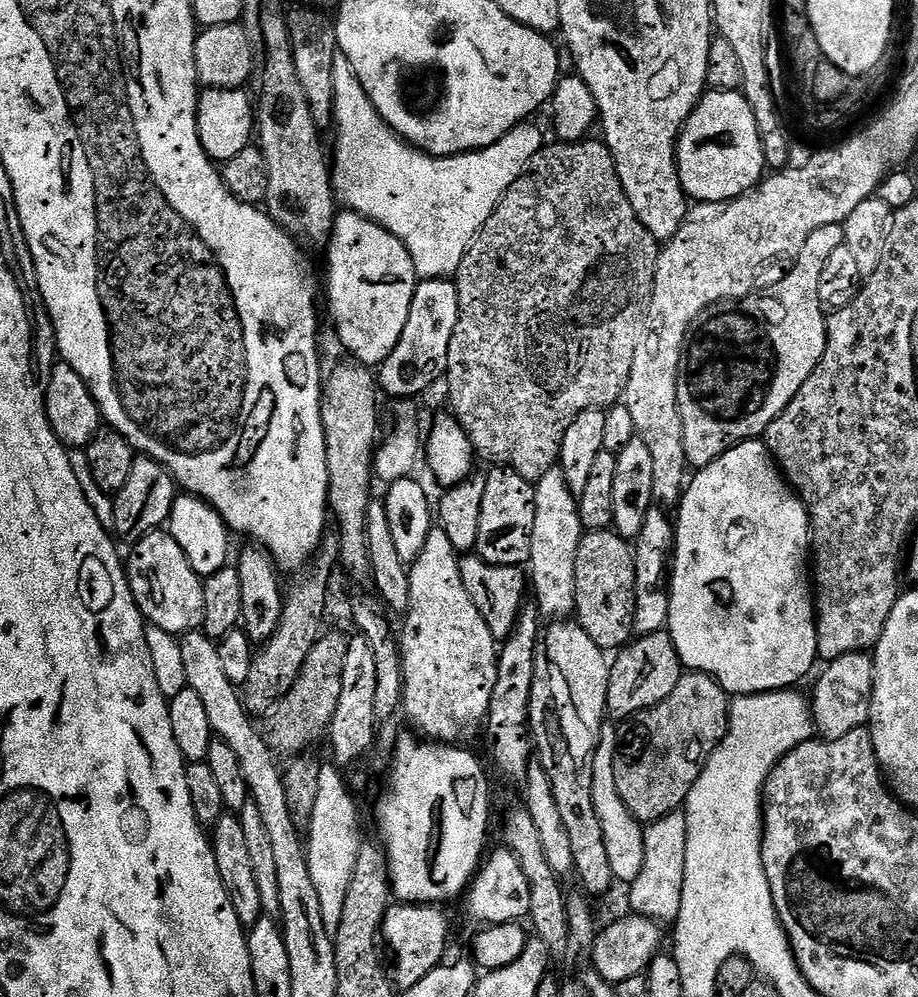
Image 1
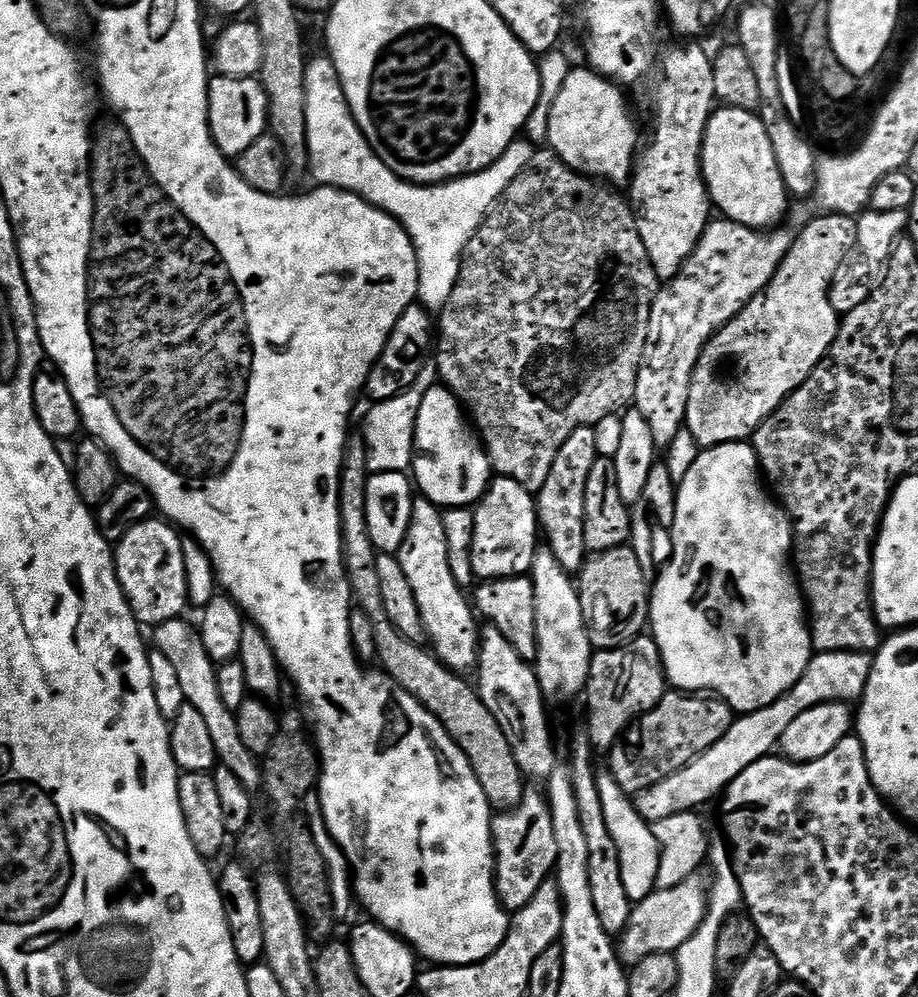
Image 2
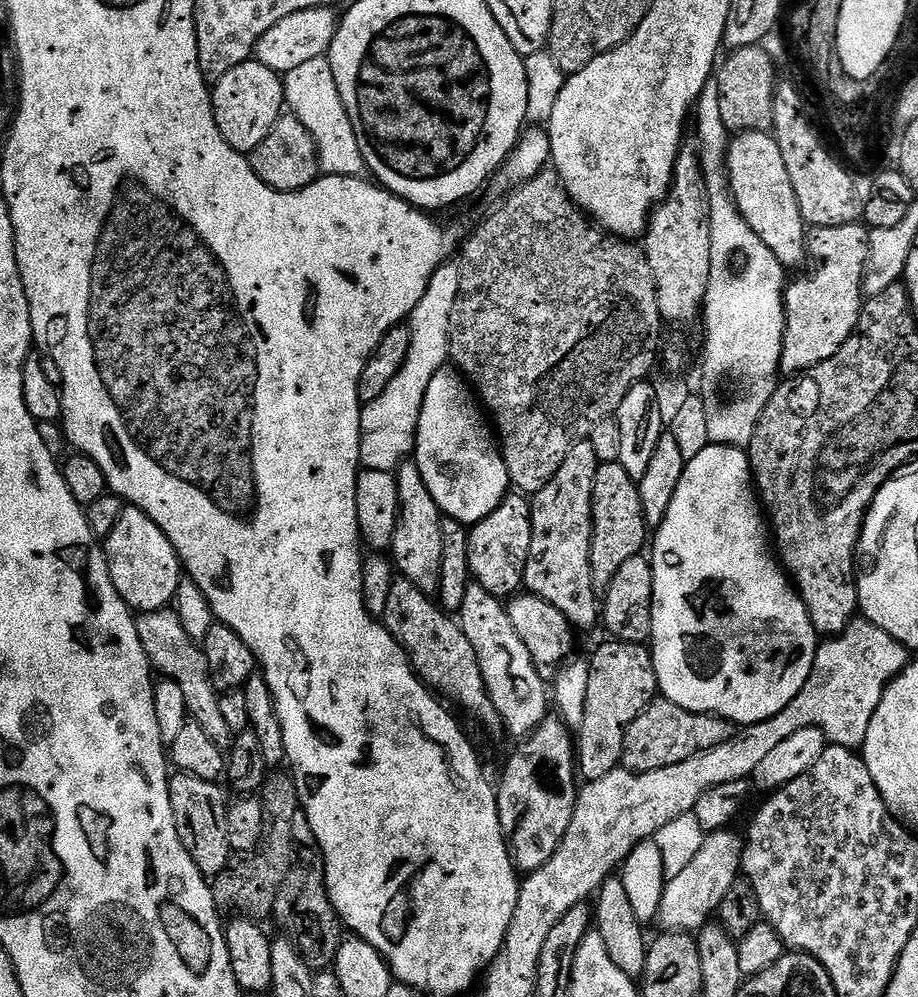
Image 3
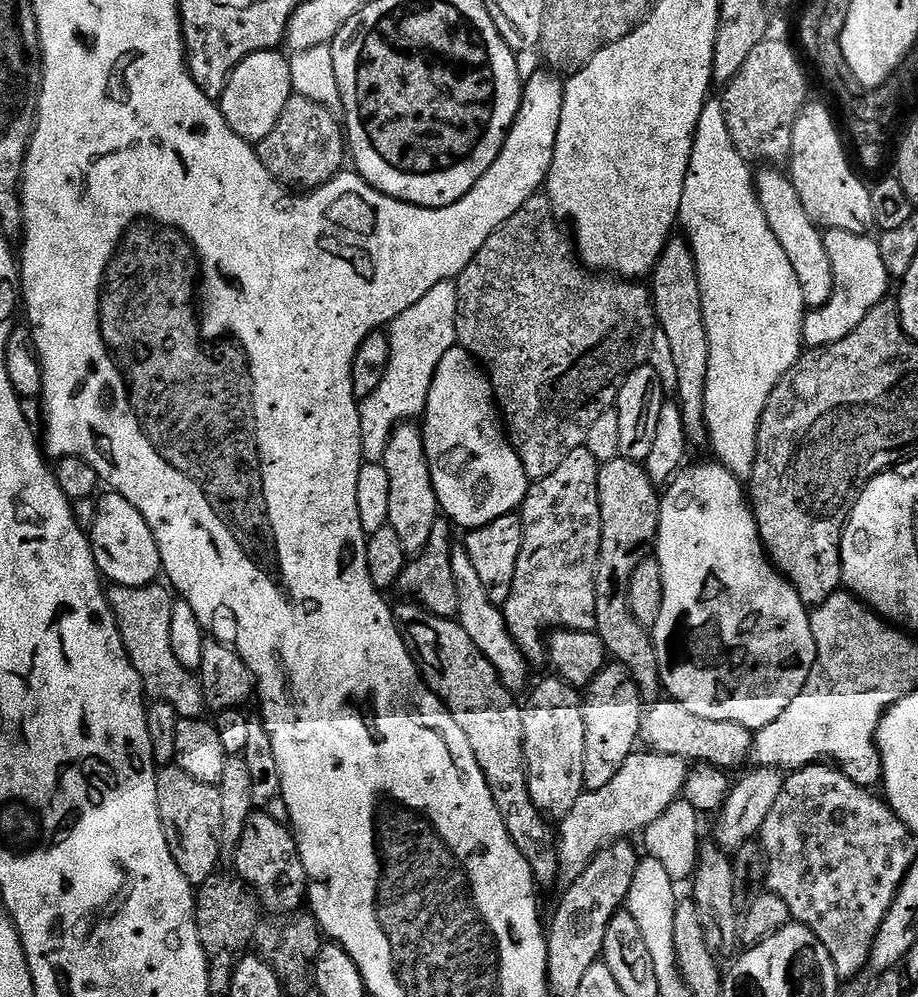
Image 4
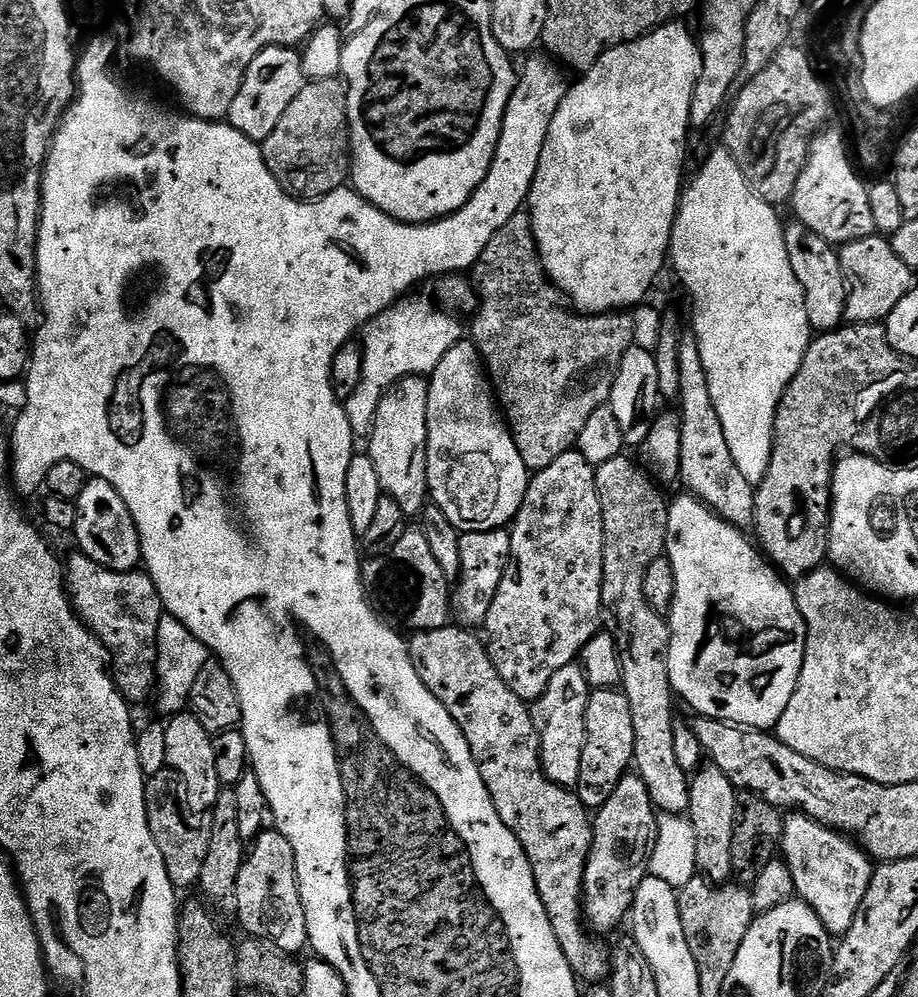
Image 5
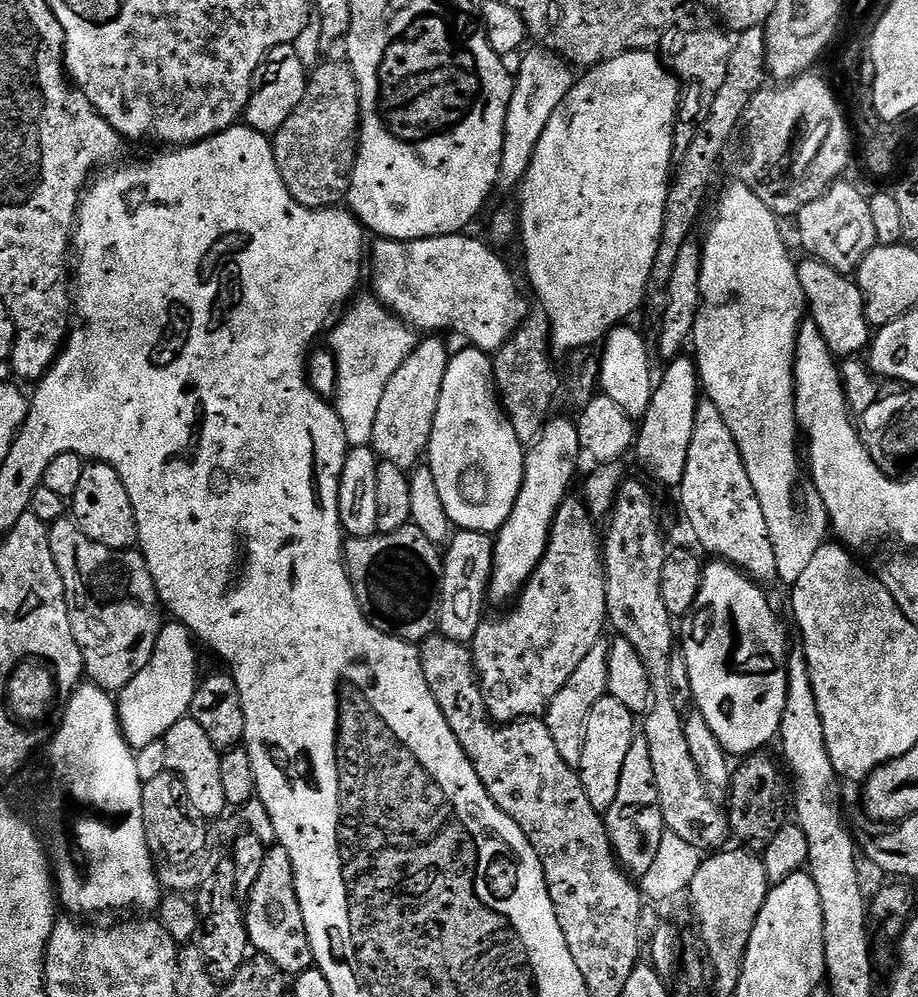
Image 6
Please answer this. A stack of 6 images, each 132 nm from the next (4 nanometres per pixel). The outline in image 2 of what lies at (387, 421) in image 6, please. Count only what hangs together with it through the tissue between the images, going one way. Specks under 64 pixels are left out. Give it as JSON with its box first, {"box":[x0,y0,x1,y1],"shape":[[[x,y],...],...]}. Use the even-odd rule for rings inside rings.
{"box":[398,498,481,674],"shape":[[[416,498],[412,501],[412,517],[406,534],[399,541],[398,559],[406,579],[417,600],[421,620],[427,639],[432,639],[431,647],[445,668],[457,674],[468,674],[478,664],[481,629],[476,629],[477,613],[466,597],[465,589],[454,582],[450,574],[450,558],[446,550],[446,526],[444,512],[429,500]]]}

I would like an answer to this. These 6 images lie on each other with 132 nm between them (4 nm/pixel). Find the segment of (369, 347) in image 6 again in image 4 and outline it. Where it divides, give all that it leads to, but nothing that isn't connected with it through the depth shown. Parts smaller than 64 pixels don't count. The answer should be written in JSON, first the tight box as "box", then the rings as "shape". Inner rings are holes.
{"box":[359,282,457,464],"shape":[[[445,282],[434,286],[434,290],[426,294],[426,298],[414,302],[410,310],[402,310],[402,314],[398,314],[398,318],[394,318],[392,323],[387,325],[390,362],[386,366],[386,374],[378,390],[374,390],[370,398],[359,401],[362,454],[367,463],[379,464],[383,461],[388,439],[397,426],[423,417],[424,407],[428,405],[430,398],[430,386],[438,370],[438,362],[442,362],[442,358],[446,358],[446,354],[457,347],[457,314],[456,285]]]}

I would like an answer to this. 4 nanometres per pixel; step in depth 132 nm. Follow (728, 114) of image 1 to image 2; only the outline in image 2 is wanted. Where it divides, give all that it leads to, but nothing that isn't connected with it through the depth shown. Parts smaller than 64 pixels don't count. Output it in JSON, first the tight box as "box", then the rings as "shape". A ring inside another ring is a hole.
{"box":[700,106,790,230],"shape":[[[727,106],[717,107],[713,111],[712,117],[708,119],[702,142],[700,169],[704,172],[704,184],[708,187],[708,195],[712,197],[715,211],[721,217],[757,230],[772,230],[783,225],[780,223],[788,212],[790,193],[784,185],[782,170],[778,170],[778,158],[774,158],[774,146],[770,142],[770,134],[756,112]]]}

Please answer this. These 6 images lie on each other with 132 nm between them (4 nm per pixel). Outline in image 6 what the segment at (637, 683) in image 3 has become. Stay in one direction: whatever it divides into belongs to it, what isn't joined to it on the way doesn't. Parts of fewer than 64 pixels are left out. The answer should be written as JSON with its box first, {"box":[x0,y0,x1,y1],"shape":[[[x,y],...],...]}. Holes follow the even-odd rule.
{"box":[578,696,638,812],"shape":[[[603,696],[590,709],[590,718],[586,718],[586,743],[582,746],[582,762],[578,771],[582,790],[586,790],[586,798],[590,798],[590,806],[594,806],[596,812],[608,812],[618,795],[622,766],[632,741],[638,736],[637,728],[637,717],[622,702],[618,702],[618,698]]]}

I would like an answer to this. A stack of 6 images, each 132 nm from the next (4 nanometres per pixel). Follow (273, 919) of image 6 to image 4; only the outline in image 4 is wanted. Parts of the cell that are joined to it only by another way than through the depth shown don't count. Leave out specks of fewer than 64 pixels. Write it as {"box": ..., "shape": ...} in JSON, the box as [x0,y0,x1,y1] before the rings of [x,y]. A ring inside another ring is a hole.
{"box":[234,810,308,918],"shape":[[[256,810],[249,816],[246,830],[242,830],[242,838],[236,847],[234,872],[255,892],[265,913],[284,918],[301,911],[308,891],[308,875],[302,866],[296,838],[289,825],[279,824],[274,817],[267,816],[268,814],[267,811]]]}

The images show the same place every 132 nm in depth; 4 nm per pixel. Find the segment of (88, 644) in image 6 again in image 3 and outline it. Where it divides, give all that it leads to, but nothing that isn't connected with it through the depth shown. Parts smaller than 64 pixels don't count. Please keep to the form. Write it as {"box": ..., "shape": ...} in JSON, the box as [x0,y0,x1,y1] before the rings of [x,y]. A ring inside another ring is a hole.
{"box":[136,607,234,750],"shape":[[[171,607],[158,608],[153,612],[141,612],[136,616],[136,629],[138,638],[142,638],[142,646],[153,669],[159,675],[161,672],[162,675],[169,676],[180,687],[179,699],[186,702],[191,719],[200,724],[202,730],[206,730],[214,746],[222,750],[231,749],[234,734],[230,726],[226,726],[226,721],[222,719],[222,713],[218,710],[220,692],[212,684],[204,649],[197,641],[190,638],[190,634],[186,634],[182,618],[178,618],[178,614]]]}

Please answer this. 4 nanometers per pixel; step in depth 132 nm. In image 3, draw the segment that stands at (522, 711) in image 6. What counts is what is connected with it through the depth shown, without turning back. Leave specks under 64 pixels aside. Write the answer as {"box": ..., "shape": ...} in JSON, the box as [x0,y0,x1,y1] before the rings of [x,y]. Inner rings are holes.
{"box":[524,439,602,629],"shape":[[[591,439],[578,440],[576,445],[566,454],[566,462],[558,466],[558,474],[542,486],[542,490],[531,497],[532,505],[532,541],[530,542],[530,558],[526,558],[526,574],[524,588],[533,592],[538,598],[558,606],[562,614],[571,622],[573,629],[592,628],[601,623],[602,604],[598,593],[594,590],[594,582],[590,578],[590,550],[592,549],[592,491],[594,490],[594,474],[598,461],[594,454]]]}

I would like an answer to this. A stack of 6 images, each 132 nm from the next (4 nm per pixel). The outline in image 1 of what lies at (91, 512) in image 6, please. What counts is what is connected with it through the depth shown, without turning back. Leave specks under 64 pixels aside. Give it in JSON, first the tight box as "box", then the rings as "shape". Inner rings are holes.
{"box":[126,530,204,638],"shape":[[[161,530],[146,534],[131,545],[126,556],[128,585],[140,607],[140,613],[151,627],[166,630],[180,638],[187,632],[204,627],[204,580],[192,569],[182,546],[171,531]]]}

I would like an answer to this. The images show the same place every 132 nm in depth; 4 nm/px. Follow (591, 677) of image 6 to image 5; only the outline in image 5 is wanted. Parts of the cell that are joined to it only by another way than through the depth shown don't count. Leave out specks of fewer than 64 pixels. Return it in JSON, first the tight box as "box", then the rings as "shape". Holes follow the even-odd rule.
{"box":[530,663,589,789],"shape":[[[574,663],[570,666],[562,666],[562,670],[558,670],[558,674],[550,678],[550,686],[546,686],[546,694],[542,694],[540,700],[533,700],[530,704],[534,730],[540,739],[540,765],[544,767],[544,773],[563,788],[575,789],[578,774],[582,770],[582,750],[586,746],[586,706],[589,695],[586,674],[579,663]]]}

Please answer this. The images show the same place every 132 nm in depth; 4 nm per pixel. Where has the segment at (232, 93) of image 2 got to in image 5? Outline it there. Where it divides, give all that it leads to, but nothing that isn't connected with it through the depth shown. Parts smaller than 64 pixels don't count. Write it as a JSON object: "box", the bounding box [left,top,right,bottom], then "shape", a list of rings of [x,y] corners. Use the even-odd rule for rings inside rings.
{"box":[227,46,306,142],"shape":[[[292,46],[267,48],[250,62],[246,74],[242,78],[242,90],[238,90],[238,98],[234,98],[234,106],[230,106],[227,123],[234,130],[246,134],[246,138],[262,142],[274,134],[274,126],[282,122],[282,114],[298,98],[306,83],[304,62],[301,53]]]}

